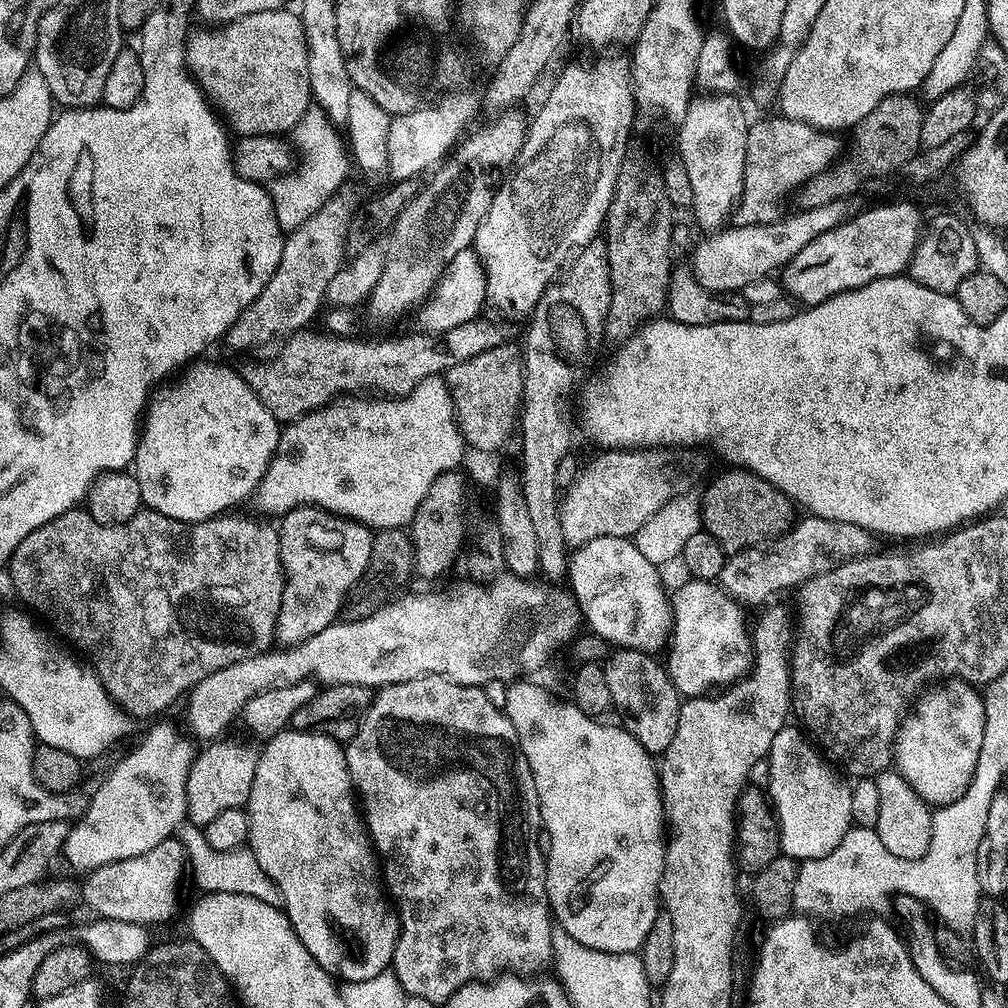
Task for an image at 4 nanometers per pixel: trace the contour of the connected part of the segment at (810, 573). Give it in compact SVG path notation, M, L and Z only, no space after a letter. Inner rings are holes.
M811 514L805 515L805 517L805 520L797 519L785 536L779 536L777 540L771 541L767 546L745 548L742 552L731 553L724 561L724 569L718 581L720 587L741 605L764 604L771 598L772 592L784 592L787 588L799 589L800 585L818 574L826 574L846 562L860 560L877 551L877 537L862 526L854 526L854 522L834 522Z

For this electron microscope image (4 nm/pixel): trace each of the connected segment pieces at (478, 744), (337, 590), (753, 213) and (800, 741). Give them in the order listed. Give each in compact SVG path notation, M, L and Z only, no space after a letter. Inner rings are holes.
M423 676L422 678L414 678L410 682L402 682L401 684L386 684L375 693L372 705L368 708L368 711L365 712L364 718L360 722L360 731L354 734L352 740L347 741L346 747L344 748L344 757L348 763L348 772L352 775L352 787L362 801L362 815L368 826L368 835L371 836L379 859L382 861L382 883L387 895L398 905L400 937L396 940L396 949L392 955L391 971L395 972L396 981L402 986L402 990L409 997L417 996L418 999L425 1000L428 1004L440 1004L440 1006L447 1005L450 997L462 986L473 982L489 980L497 974L503 973L505 970L511 970L516 974L532 974L537 970L543 969L540 967L542 967L544 963L548 964L549 961L552 960L551 932L554 924L551 909L547 904L547 892L545 890L545 866L547 861L541 845L540 848L538 846L538 834L540 835L542 825L537 812L539 804L536 801L536 787L534 786L533 772L529 768L526 756L523 755L520 750L520 743L518 742L516 731L510 722L510 718L504 713L503 707L501 707L497 701L495 704L484 692L487 691L485 691L483 687L475 684L459 684L453 680L446 679L445 676Z
M315 506L284 513L278 531L284 589L282 606L278 610L276 640L284 646L295 646L306 643L314 638L314 634L326 630L326 626L337 623L350 591L363 578L371 562L374 532L356 520L345 520Z
M776 114L773 120L760 120L748 130L746 162L744 163L744 191L734 209L735 227L758 226L781 219L780 200L793 195L810 178L828 165L835 164L841 155L839 135L806 122L788 120Z
M796 724L784 725L774 736L766 759L769 762L770 780L766 790L776 809L780 826L781 853L798 862L825 857L842 842L842 838L846 836L854 822L852 820L854 798L846 784L847 779L821 754L804 730Z

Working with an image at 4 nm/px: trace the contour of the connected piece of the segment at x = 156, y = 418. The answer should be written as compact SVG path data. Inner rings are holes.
M208 358L187 365L179 375L161 383L149 395L136 441L134 475L142 490L143 507L187 524L210 520L235 509L232 507L247 496L249 499L270 466L282 431L235 367L227 368L204 359Z

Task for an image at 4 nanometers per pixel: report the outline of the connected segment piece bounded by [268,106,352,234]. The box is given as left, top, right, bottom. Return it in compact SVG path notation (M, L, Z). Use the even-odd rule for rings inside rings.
M319 106L308 108L298 126L292 129L290 139L294 142L293 149L298 152L298 166L275 178L268 188L275 217L286 234L297 229L335 196L352 170L351 155L341 131Z

